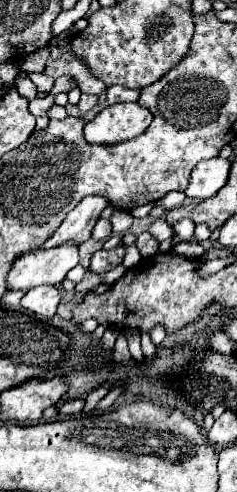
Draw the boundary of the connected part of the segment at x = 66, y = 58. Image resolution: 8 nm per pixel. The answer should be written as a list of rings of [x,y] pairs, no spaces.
[[[63,32],[63,34],[59,34],[59,36],[53,38],[45,70],[41,74],[29,74],[29,78],[35,82],[35,86],[39,88],[39,92],[49,94],[51,88],[53,88],[53,84],[55,84],[55,80],[59,76],[63,76],[63,74],[73,76],[75,82],[77,82],[77,86],[83,92],[101,94],[101,92],[107,90],[107,86],[93,76],[93,72],[87,66],[87,62],[83,58],[79,58],[79,56],[73,54],[67,32]]]

